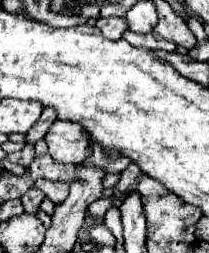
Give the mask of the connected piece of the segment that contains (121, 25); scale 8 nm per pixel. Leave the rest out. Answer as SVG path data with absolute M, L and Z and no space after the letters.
M107 17L107 19L97 19L97 27L101 29L103 37L115 41L121 39L123 33L127 31L127 23L123 17Z

